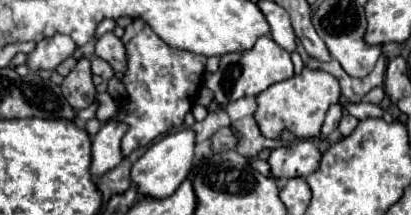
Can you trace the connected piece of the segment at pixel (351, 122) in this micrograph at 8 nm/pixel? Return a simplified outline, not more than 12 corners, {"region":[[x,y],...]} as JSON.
{"region":[[351,114],[339,122],[339,132],[343,138],[351,136],[359,120]]}

